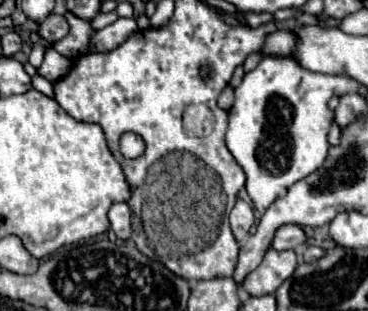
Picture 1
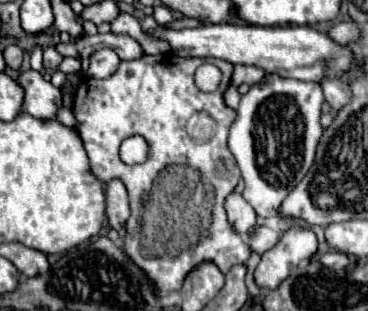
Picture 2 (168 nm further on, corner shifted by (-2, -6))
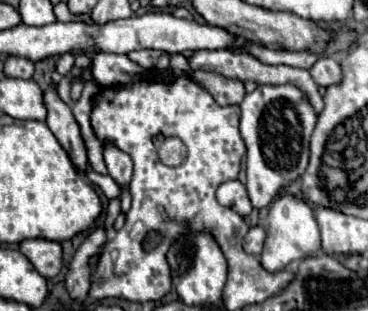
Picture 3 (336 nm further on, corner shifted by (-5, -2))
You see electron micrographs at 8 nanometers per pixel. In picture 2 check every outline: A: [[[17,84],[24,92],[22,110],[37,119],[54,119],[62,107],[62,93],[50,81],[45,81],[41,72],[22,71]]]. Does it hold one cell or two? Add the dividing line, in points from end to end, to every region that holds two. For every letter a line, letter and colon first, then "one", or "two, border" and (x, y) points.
A: one

